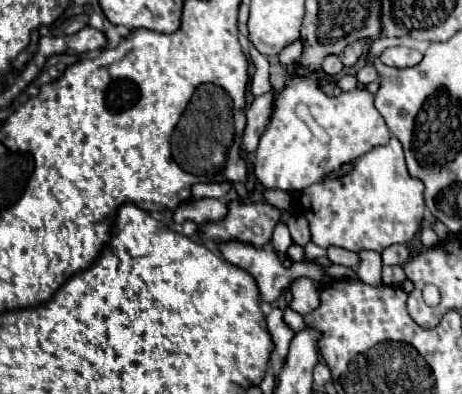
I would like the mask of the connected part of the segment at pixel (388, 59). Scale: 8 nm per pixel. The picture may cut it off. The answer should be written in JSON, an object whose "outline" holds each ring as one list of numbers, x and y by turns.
{"outline":[[389,47,381,53,381,61,389,67,397,67,397,69,405,69,405,67,415,67,419,65,423,59,423,55,415,49,409,47]]}

